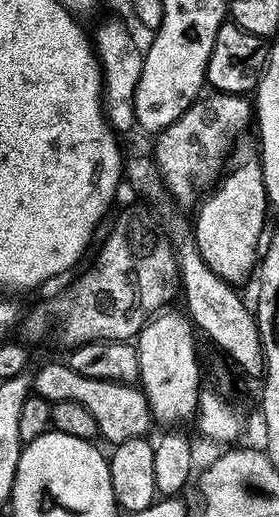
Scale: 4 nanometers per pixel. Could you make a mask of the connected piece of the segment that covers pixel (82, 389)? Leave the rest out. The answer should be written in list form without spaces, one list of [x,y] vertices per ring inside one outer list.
[[[68,363],[45,364],[38,372],[32,373],[32,391],[38,396],[44,396],[46,400],[74,400],[87,410],[91,410],[92,417],[97,423],[100,439],[109,440],[110,445],[123,442],[127,438],[145,436],[148,433],[149,424],[154,423],[153,415],[149,413],[149,403],[145,393],[140,387],[120,380],[100,380],[79,374],[69,368]]]

